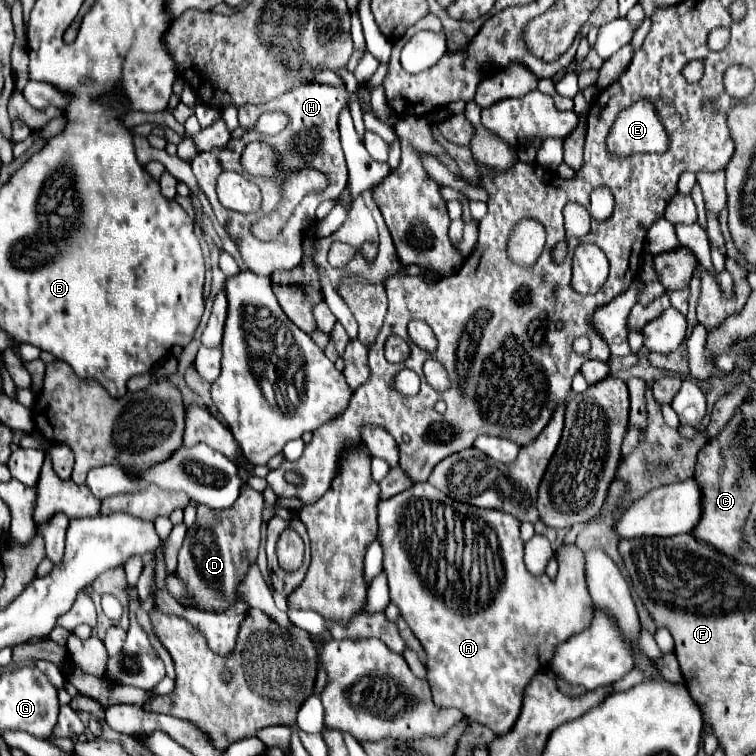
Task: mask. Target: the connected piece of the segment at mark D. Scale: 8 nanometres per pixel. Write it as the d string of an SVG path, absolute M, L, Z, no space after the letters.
M248 484L242 486L238 500L226 510L210 510L198 506L198 518L186 534L176 568L176 576L182 580L186 592L192 596L194 608L208 612L226 612L226 608L232 606L238 586L248 574L248 568L256 562L262 510L262 492L250 488Z

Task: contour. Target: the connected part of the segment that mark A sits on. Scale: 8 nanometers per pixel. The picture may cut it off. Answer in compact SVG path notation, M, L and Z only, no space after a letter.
M416 482L408 490L378 502L378 540L384 548L384 572L388 576L388 586L390 586L390 596L392 602L400 608L402 618L408 622L416 638L422 642L428 654L428 682L432 688L432 696L436 706L440 708L458 708L464 716L478 720L480 724L488 726L494 734L506 734L522 706L522 694L530 678L542 670L556 648L556 644L568 640L572 634L578 634L590 626L590 620L594 618L594 602L588 592L586 584L586 560L584 552L576 548L576 544L560 545L556 551L558 562L558 573L556 580L550 580L548 576L532 576L526 566L524 566L524 544L520 544L520 522L500 510L476 510L476 516L468 516L472 524L472 538L478 544L478 554L480 554L480 570L482 570L482 580L478 588L478 596L486 596L482 606L476 612L462 612L462 610L450 610L436 594L422 582L420 578L420 564L424 556L430 556L430 540L432 534L436 532L436 514L438 514L438 504L454 504L460 508L458 502L452 502L448 496L432 488L428 482Z

